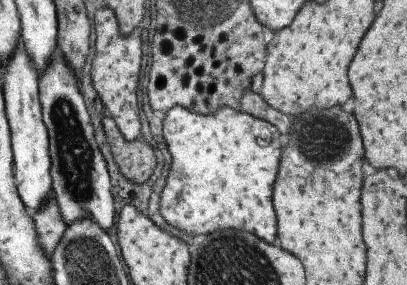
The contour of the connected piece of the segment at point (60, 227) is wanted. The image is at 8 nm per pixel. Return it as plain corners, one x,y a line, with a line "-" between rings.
51,194
51,197
45,199
38,209
31,212
31,218
34,224
37,246
40,246
50,262
50,256
66,229
55,197

